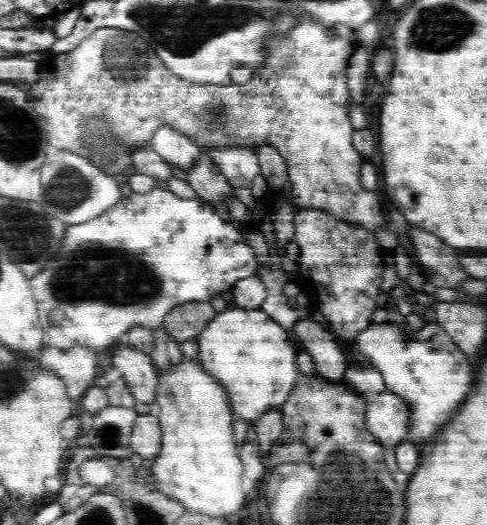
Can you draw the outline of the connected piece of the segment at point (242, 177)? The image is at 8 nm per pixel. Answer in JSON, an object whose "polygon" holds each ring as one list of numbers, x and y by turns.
{"polygon":[[242,147,239,150,210,150,201,148,202,153,209,155,218,165,221,174,227,177,233,188,252,185,257,175,261,174,260,162,256,153,249,152]]}

